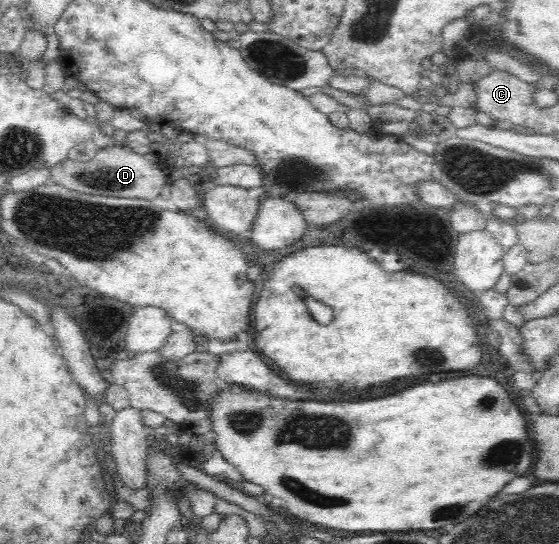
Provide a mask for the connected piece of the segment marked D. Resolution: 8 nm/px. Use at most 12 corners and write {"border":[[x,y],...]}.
{"border":[[105,147],[66,159],[53,184],[81,194],[160,201],[172,181],[153,155]]}

